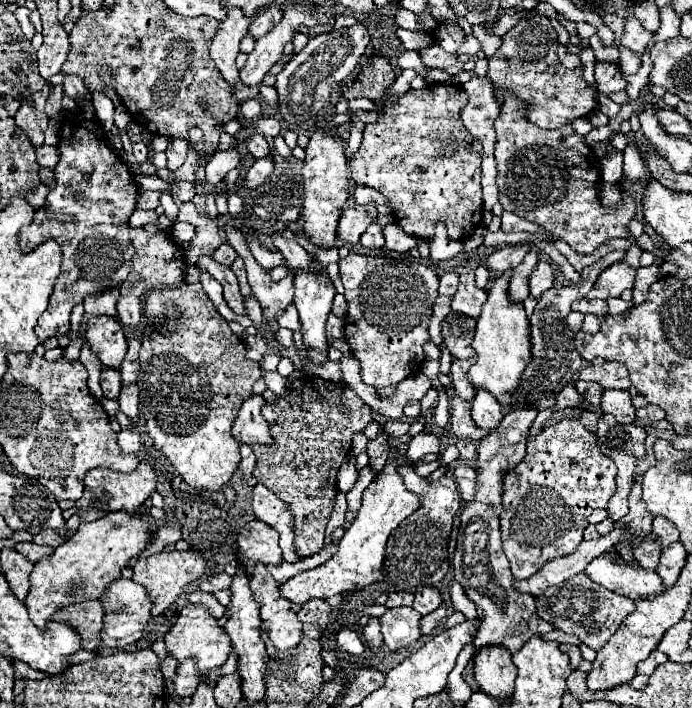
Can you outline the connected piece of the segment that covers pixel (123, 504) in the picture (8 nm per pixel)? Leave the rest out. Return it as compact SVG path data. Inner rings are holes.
M139 463L139 467L133 473L115 473L105 467L97 467L85 475L85 487L93 493L93 499L97 501L99 507L95 509L109 509L109 511L127 511L127 513L137 513L137 509L145 503L145 499L151 497L155 491L155 471L149 463Z

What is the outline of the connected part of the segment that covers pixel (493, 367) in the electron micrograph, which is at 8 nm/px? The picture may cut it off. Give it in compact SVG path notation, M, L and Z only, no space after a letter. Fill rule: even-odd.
M511 271L499 275L489 289L489 297L483 303L481 315L477 317L477 329L475 329L475 337L473 337L473 349L477 353L475 365L467 373L467 377L475 385L475 389L489 391L503 409L507 409L511 405L511 397L521 381L521 373L525 371L525 367L529 365L529 359L531 359L529 319L527 319L523 305L509 303L509 297L507 297L509 277L511 277Z

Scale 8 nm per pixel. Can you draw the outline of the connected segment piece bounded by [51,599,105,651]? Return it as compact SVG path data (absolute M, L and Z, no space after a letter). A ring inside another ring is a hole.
M91 599L83 603L73 603L57 611L51 619L73 625L83 637L83 649L97 651L97 647L103 643L101 641L103 617L105 617L105 609L103 609L101 599Z

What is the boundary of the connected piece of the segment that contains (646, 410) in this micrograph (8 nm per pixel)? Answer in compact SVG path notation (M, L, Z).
M647 405L647 407L637 409L637 417L645 419L645 421L661 421L661 419L665 419L665 411L657 409L655 405Z

